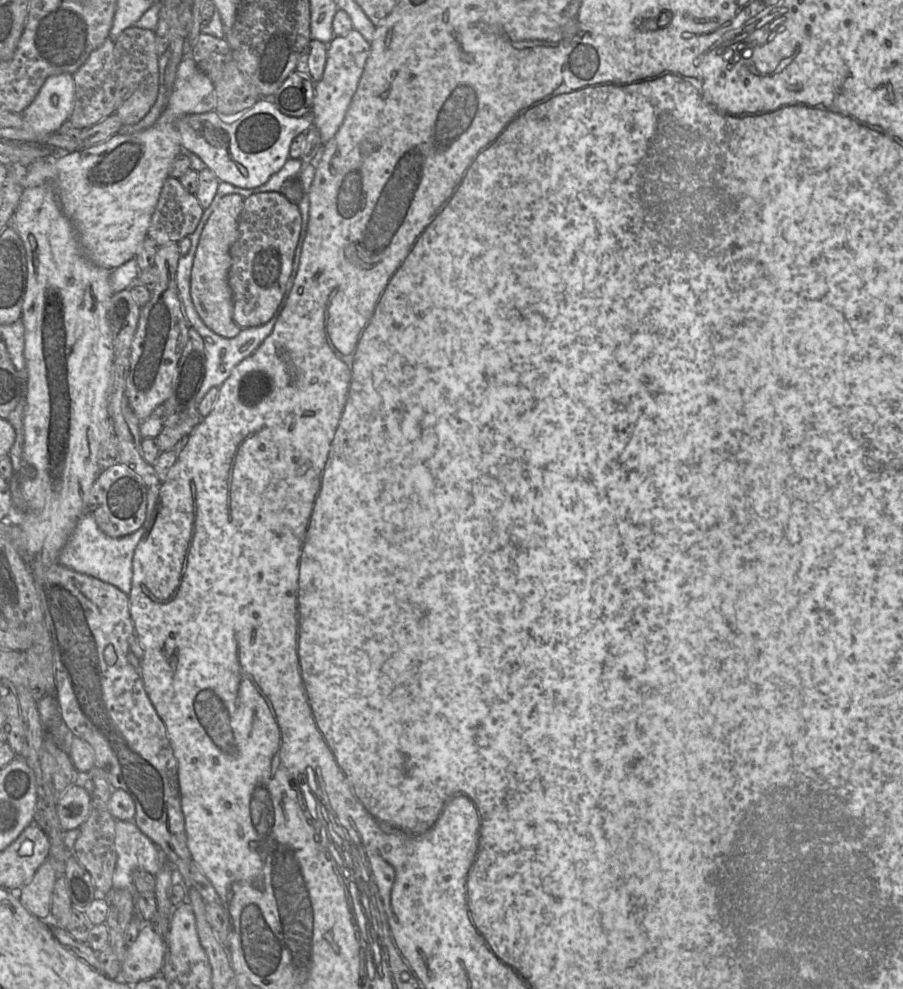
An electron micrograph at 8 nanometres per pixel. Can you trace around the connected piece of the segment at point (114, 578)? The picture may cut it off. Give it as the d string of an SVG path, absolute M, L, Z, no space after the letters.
M86 511L78 520L74 531L62 548L58 557L59 563L75 572L109 583L129 595L132 585L134 551L148 527L149 523L145 520L142 527L134 533L120 538L112 538L101 531L93 515Z

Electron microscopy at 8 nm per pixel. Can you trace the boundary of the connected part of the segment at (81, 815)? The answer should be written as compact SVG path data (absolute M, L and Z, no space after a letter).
M70 785L58 798L56 809L64 831L79 828L87 819L92 796L80 785Z

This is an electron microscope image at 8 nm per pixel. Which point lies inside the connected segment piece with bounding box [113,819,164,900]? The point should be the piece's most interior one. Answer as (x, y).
(134, 850)

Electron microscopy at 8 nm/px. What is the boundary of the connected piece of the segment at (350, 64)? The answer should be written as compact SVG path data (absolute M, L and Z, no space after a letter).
M352 29L344 36L334 36L328 44L326 65L322 78L315 83L315 94L312 104L313 126L315 126L325 145L339 131L346 118L353 96L356 93L358 84L362 77L364 67L370 54L371 44L355 29Z

